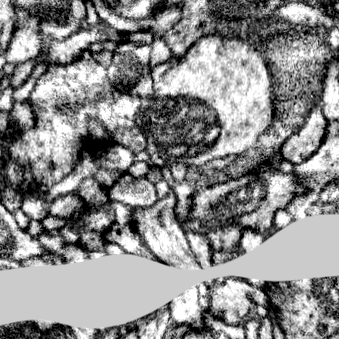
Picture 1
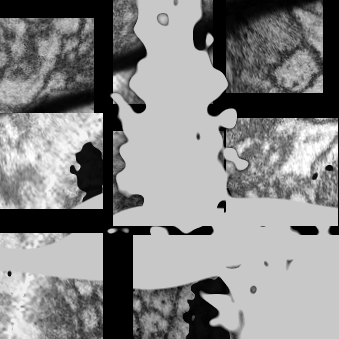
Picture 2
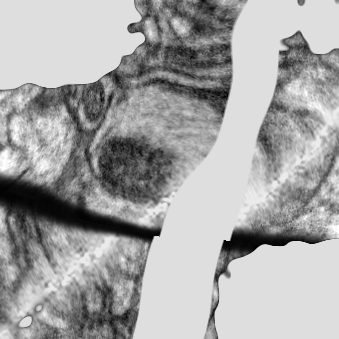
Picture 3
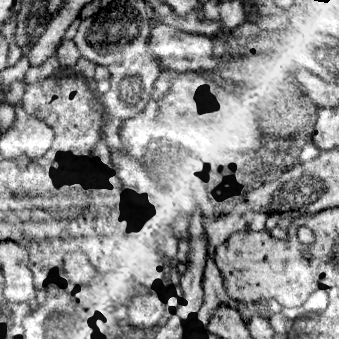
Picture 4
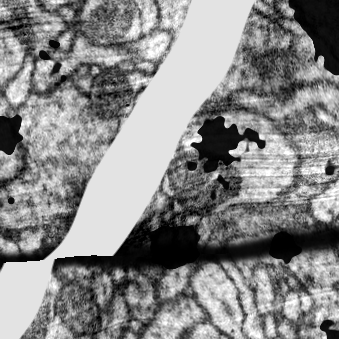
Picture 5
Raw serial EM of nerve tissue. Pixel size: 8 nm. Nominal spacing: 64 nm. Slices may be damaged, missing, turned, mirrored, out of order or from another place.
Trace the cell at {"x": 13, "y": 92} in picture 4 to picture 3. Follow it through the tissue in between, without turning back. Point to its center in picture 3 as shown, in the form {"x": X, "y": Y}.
{"x": 1, "y": 131}

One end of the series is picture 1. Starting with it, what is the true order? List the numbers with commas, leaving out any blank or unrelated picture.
1, 5, 2, 3, 4

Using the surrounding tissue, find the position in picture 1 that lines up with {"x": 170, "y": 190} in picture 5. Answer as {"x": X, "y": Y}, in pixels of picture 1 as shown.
{"x": 143, "y": 131}

